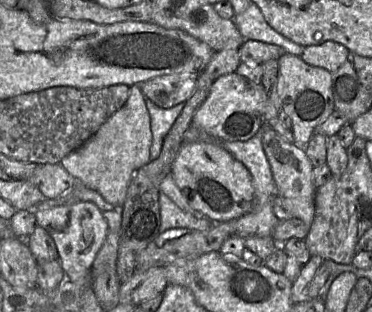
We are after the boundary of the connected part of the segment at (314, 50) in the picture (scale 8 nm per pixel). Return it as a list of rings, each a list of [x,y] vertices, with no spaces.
[[[334,41],[304,47],[301,58],[309,65],[322,67],[329,72],[336,71],[347,59],[349,50]]]

